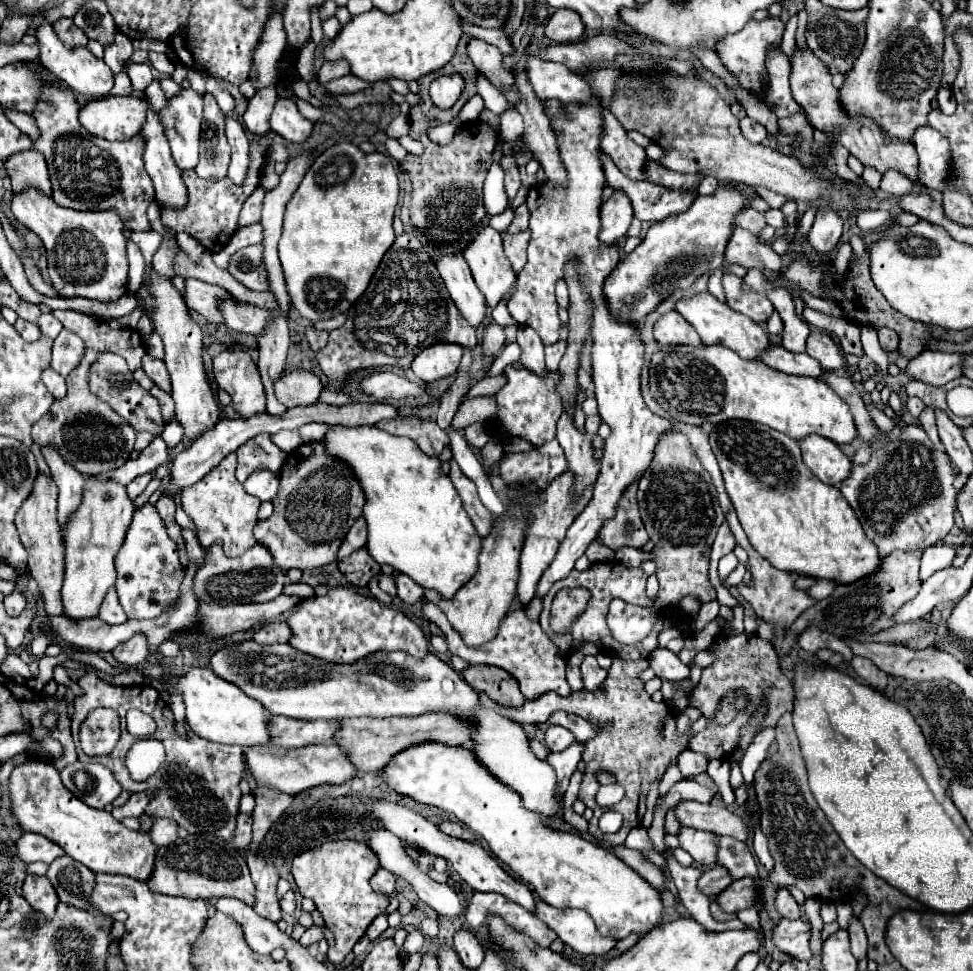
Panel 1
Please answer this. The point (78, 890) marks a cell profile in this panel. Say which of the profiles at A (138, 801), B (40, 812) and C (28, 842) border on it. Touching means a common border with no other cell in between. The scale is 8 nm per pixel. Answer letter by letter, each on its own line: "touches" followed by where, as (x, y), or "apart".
A: apart
B: touches (80, 862)
C: touches (57, 858)

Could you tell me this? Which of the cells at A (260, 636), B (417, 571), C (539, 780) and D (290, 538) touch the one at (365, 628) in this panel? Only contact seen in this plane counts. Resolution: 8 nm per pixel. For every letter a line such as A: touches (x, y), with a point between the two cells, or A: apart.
A: touches (290, 628)
B: apart
C: touches (357, 659)
D: apart

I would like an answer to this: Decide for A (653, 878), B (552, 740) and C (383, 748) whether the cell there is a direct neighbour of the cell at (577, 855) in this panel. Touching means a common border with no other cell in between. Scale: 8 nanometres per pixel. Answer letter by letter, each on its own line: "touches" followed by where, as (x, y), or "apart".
A: touches (633, 869)
B: apart
C: touches (420, 744)

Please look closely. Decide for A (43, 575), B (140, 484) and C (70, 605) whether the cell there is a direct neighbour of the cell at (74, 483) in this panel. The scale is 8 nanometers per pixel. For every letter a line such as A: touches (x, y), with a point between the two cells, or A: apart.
A: touches (56, 503)
B: apart
C: touches (79, 505)

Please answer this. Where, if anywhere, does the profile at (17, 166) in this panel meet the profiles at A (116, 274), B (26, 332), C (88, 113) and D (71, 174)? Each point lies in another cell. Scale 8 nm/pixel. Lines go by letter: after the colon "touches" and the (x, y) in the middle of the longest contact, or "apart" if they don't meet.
A: touches (34, 189)
B: apart
C: apart
D: touches (46, 168)

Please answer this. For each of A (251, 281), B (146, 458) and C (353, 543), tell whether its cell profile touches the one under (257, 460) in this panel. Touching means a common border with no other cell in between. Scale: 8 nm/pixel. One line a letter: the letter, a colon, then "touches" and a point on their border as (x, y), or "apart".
A: apart
B: apart
C: apart

